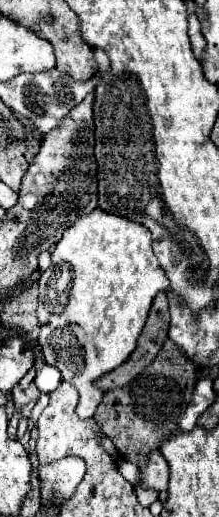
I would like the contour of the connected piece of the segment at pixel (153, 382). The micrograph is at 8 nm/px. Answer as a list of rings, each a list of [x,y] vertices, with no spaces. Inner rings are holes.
[[[171,339],[165,341],[157,355],[159,357],[155,357],[155,361],[147,365],[145,371],[131,383],[107,391],[95,411],[95,421],[99,423],[101,431],[115,443],[119,455],[135,465],[143,465],[149,451],[159,449],[159,445],[173,431],[179,431],[175,423],[183,413],[183,407],[187,407],[191,401],[191,391],[195,387],[197,369],[191,365],[191,361],[185,359],[185,355]]]

